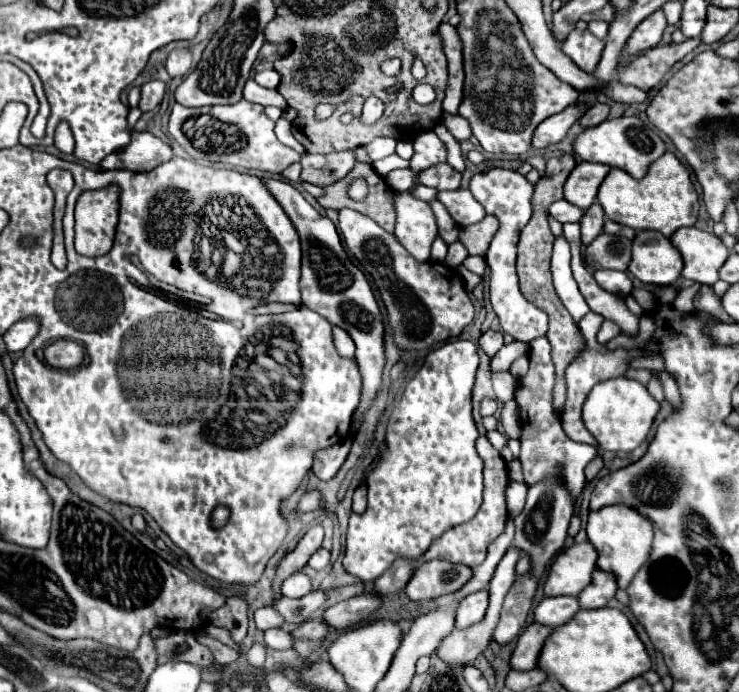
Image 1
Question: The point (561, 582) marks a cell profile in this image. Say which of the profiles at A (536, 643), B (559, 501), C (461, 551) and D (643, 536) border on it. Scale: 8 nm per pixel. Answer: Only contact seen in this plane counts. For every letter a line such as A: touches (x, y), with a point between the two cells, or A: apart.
A: apart
B: touches (555, 555)
C: apart
D: touches (596, 552)

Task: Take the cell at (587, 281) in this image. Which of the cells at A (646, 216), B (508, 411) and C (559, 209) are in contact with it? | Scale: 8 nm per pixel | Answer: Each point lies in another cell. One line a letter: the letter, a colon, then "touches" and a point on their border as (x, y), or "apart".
A: apart
B: apart
C: touches (570, 222)

